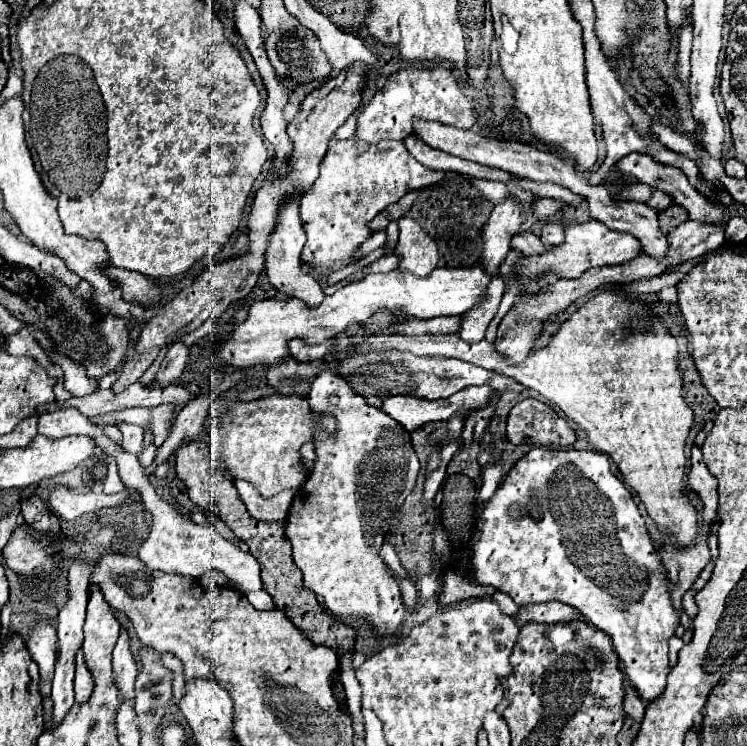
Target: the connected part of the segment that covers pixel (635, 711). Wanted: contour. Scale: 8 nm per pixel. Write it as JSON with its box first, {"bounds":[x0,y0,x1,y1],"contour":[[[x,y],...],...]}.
{"bounds":[624,680,646,720],"contour":[[[624,680],[624,686],[626,686],[626,698],[624,698],[624,710],[626,710],[626,714],[630,716],[630,718],[634,718],[634,720],[642,720],[644,718],[644,708],[646,708],[646,704],[644,702],[640,702],[636,696],[636,692],[634,692],[634,688],[630,688],[630,682],[628,680]]]}

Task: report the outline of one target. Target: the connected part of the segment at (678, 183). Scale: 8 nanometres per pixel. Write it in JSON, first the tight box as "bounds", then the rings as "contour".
{"bounds":[616,152,720,224],"contour":[[[640,152],[624,156],[616,162],[616,168],[628,176],[634,176],[638,182],[644,182],[648,186],[652,184],[654,188],[670,192],[676,204],[686,208],[688,218],[706,224],[710,224],[712,220],[720,220],[720,212],[716,212],[716,208],[712,208],[712,204],[708,204],[708,200],[698,190],[694,190],[694,186],[678,168],[664,166]]]}

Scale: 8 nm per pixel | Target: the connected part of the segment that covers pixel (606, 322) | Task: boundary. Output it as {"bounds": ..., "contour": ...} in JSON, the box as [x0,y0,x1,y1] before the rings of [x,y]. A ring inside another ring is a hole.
{"bounds":[358,292,698,546],"contour":[[[602,292],[602,294],[594,296],[592,300],[588,300],[578,312],[574,312],[558,328],[558,332],[552,336],[552,340],[546,346],[536,348],[522,364],[508,364],[504,360],[504,356],[500,352],[496,352],[494,344],[490,344],[486,340],[482,340],[478,344],[468,344],[468,342],[462,342],[456,334],[454,336],[376,334],[376,330],[382,330],[390,324],[394,324],[394,320],[390,320],[390,316],[386,316],[384,312],[376,314],[376,318],[368,326],[364,326],[364,330],[368,330],[372,334],[358,348],[358,352],[368,354],[368,352],[388,352],[390,350],[390,352],[412,352],[416,356],[458,358],[458,360],[482,366],[486,370],[510,376],[510,378],[518,380],[520,384],[540,392],[542,396],[552,400],[566,414],[568,420],[582,426],[582,430],[588,434],[588,442],[596,450],[608,454],[616,462],[616,466],[624,478],[624,484],[628,484],[630,488],[634,488],[638,492],[640,500],[644,502],[644,506],[648,510],[648,516],[658,524],[658,528],[664,534],[670,534],[678,546],[690,546],[694,542],[696,532],[698,532],[698,522],[696,522],[698,512],[694,510],[694,506],[688,500],[688,494],[684,490],[684,474],[686,474],[684,444],[686,444],[688,432],[692,428],[694,416],[682,398],[682,378],[680,378],[680,368],[678,368],[678,360],[676,360],[678,342],[672,334],[666,332],[666,328],[662,326],[662,318],[650,316],[650,310],[646,306],[624,300],[620,294],[614,294],[614,292]],[[636,320],[652,322],[652,326],[646,328],[646,332],[640,332],[634,328]],[[650,348],[656,350],[656,354],[652,352],[652,356],[646,356],[646,352]]]}

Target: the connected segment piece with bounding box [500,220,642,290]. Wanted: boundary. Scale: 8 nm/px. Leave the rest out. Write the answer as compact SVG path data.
M590 220L584 224L568 224L564 226L564 242L542 252L536 256L524 256L518 250L510 250L506 260L500 266L500 276L504 280L504 290L510 286L510 276L516 274L516 284L518 288L524 288L526 284L536 282L538 278L546 274L554 274L556 278L576 278L582 276L588 268L598 268L598 266L616 266L632 260L634 256L642 254L640 242L632 234L620 234L614 230L608 230L604 224Z

